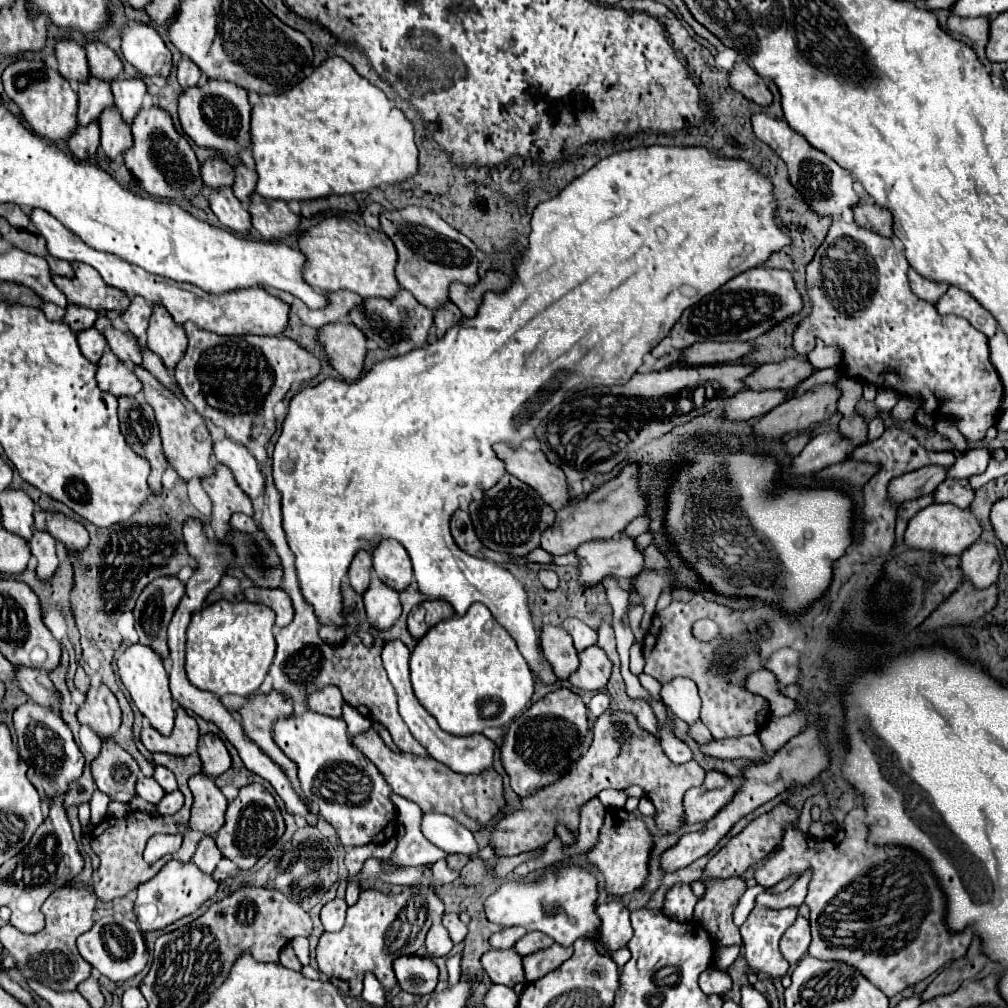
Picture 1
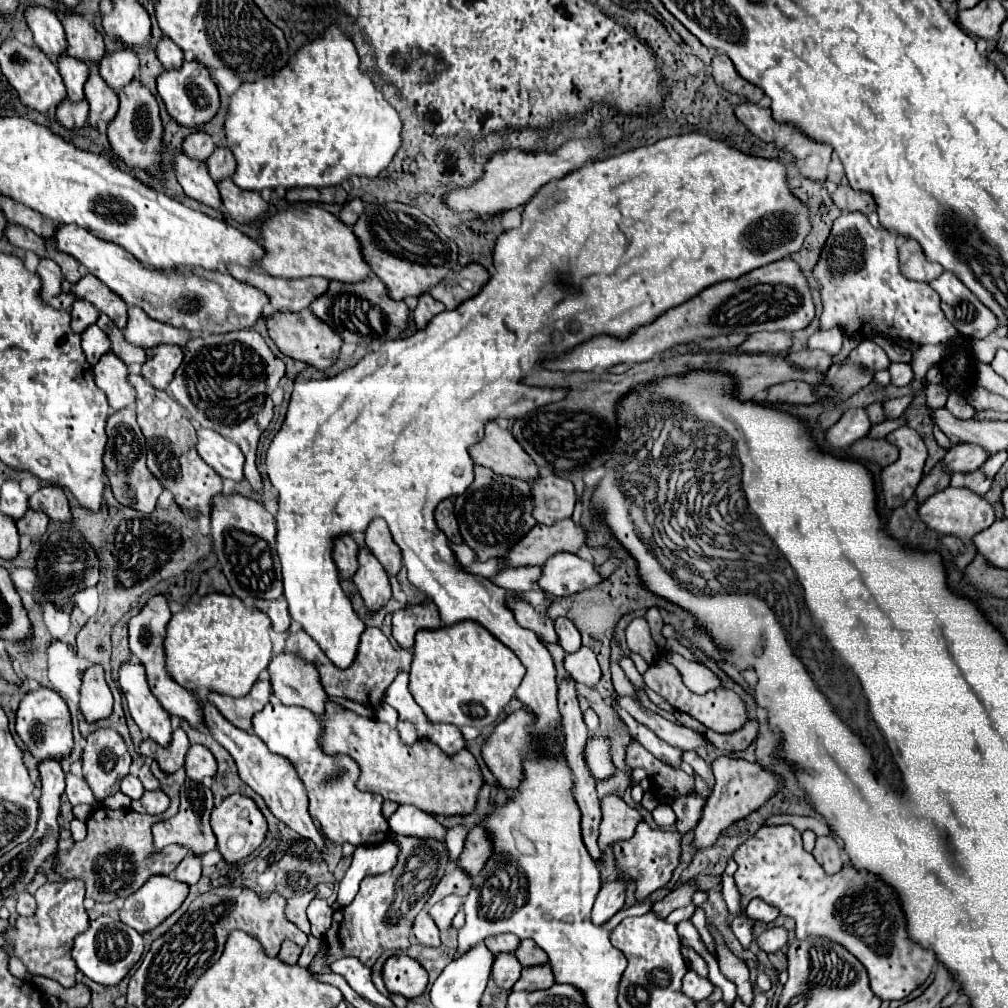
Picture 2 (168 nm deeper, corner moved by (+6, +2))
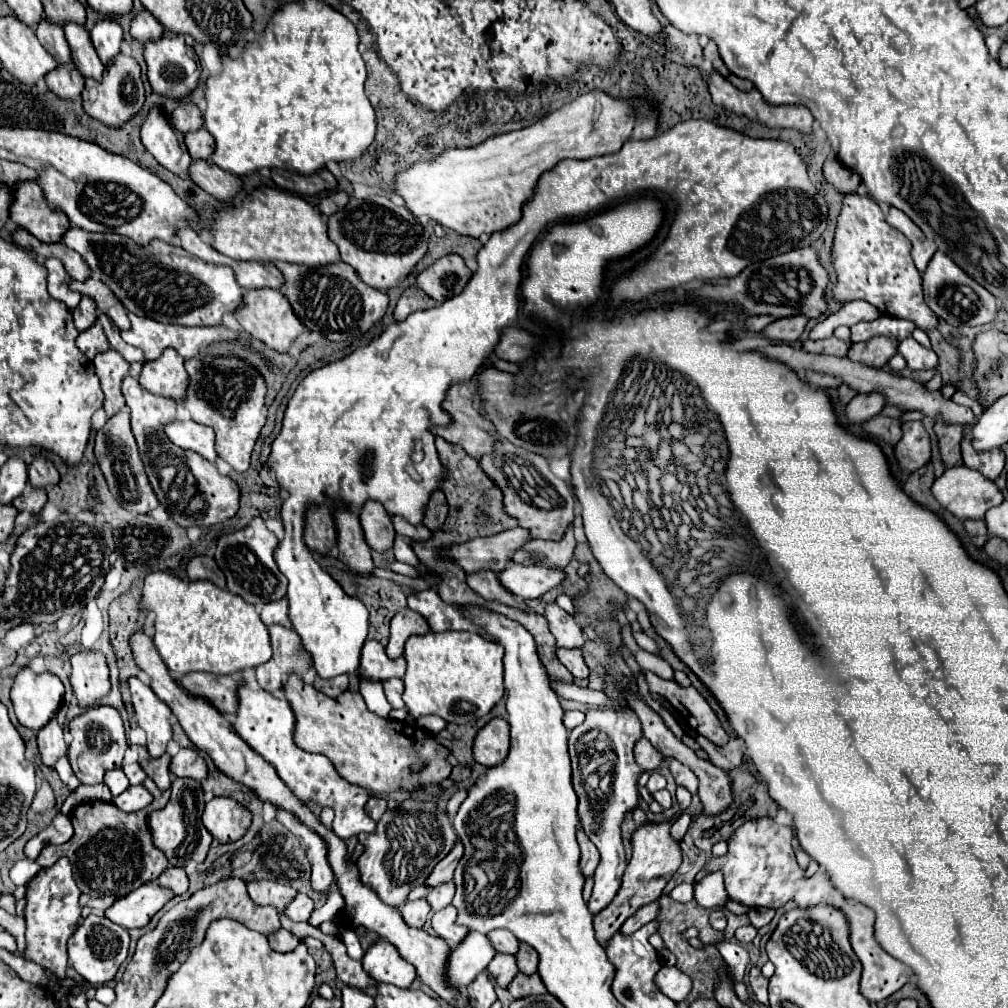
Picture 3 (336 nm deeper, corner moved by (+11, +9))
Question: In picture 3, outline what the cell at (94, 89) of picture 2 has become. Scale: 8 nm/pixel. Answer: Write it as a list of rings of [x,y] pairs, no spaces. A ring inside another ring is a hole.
[[[65,25],[65,35],[67,35],[67,43],[71,47],[71,57],[73,57],[77,71],[85,79],[101,81],[105,67],[101,65],[101,61],[95,53],[95,47],[89,39],[87,29],[81,25]]]

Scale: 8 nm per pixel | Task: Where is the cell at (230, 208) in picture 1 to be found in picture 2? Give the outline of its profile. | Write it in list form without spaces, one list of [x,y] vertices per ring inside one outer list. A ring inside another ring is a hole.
[[[178,152],[172,160],[172,166],[174,166],[174,172],[176,172],[176,178],[178,178],[180,186],[184,188],[184,192],[190,198],[194,198],[194,200],[198,200],[198,202],[202,202],[210,208],[220,208],[222,206],[218,186],[210,178],[204,162],[192,160],[184,152]]]

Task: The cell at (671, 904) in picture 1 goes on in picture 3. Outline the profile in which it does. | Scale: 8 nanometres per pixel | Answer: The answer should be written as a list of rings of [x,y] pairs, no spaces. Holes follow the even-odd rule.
[[[681,883],[681,885],[677,885],[677,887],[669,893],[669,897],[671,897],[675,903],[689,903],[689,901],[693,899],[693,885]]]

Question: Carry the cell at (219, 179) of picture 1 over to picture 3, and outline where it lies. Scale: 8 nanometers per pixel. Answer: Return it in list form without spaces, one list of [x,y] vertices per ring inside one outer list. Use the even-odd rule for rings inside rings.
[[[187,103],[187,105],[177,107],[171,113],[171,123],[177,131],[185,135],[191,131],[199,131],[203,127],[203,117],[201,117],[201,111],[193,103]]]

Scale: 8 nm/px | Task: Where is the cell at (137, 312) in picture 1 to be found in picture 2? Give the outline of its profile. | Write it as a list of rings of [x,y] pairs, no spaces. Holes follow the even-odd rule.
[[[128,308],[128,326],[124,330],[124,338],[140,348],[154,348],[158,344],[176,344],[186,348],[186,342],[192,338],[190,332],[178,330],[174,326],[162,324],[158,320],[148,318],[140,308]]]

